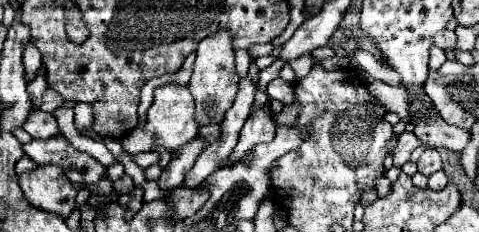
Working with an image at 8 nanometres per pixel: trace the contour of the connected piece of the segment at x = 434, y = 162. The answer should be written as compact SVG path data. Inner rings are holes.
M424 149L424 153L420 155L418 159L418 171L426 177L430 177L434 171L442 169L442 157L440 157L440 151L438 149Z

